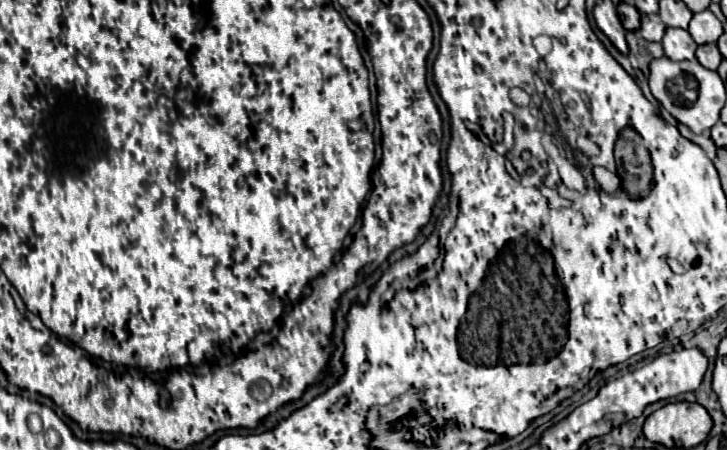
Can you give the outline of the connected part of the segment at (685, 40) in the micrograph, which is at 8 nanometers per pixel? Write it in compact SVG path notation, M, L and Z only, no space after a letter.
M669 27L665 31L665 37L661 41L663 49L665 49L665 55L673 61L683 61L683 59L689 59L693 61L695 59L695 49L697 49L697 43L693 41L693 37L685 31L685 29L675 29L675 27Z

